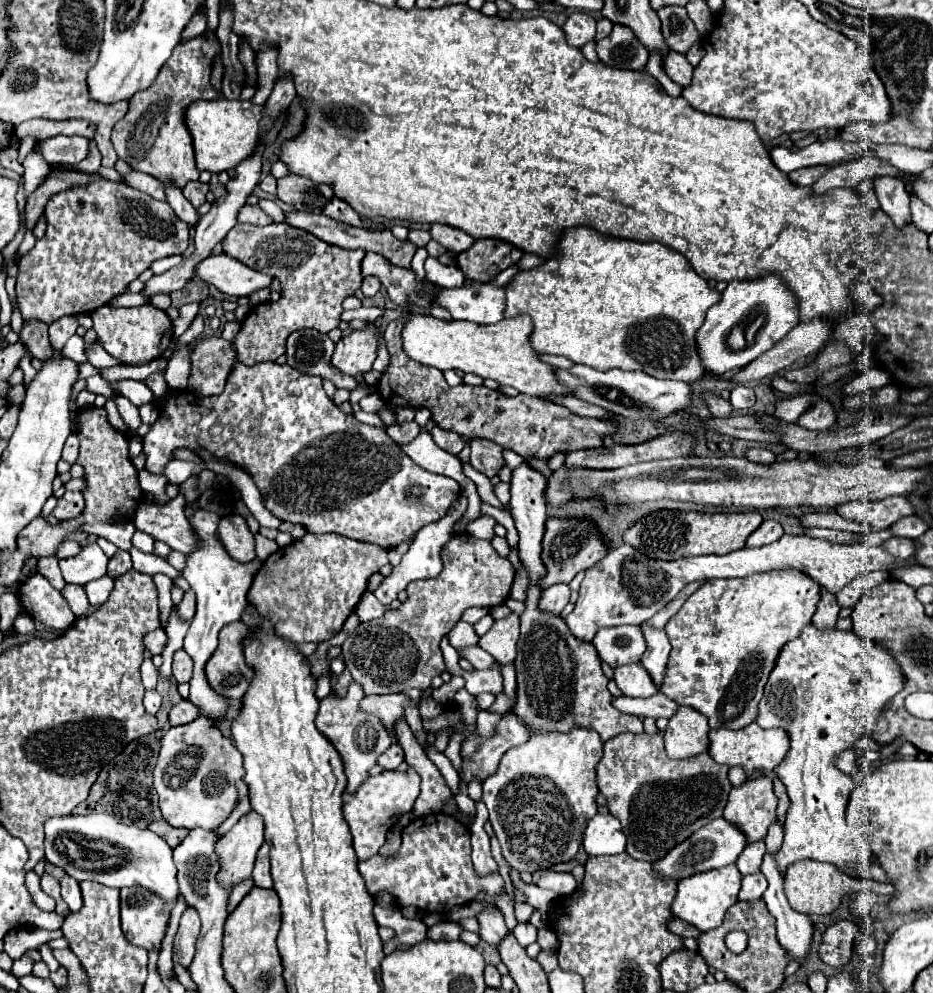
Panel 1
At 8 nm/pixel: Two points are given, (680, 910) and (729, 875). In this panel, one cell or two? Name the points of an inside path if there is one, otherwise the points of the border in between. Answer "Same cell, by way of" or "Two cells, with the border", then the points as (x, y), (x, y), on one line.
Same cell, by way of (710, 902)

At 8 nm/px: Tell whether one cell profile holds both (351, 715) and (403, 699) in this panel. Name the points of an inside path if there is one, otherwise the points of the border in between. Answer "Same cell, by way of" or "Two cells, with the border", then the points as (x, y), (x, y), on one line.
Two cells, with the border (364, 695), (364, 698), (360, 701), (359, 708), (363, 712), (378, 716), (383, 728), (389, 733), (392, 743)

